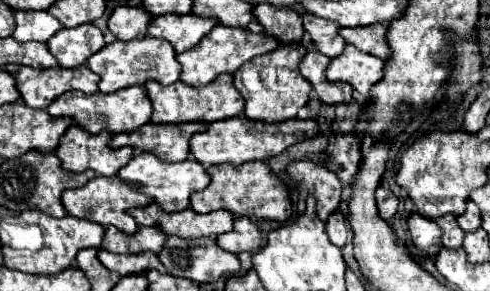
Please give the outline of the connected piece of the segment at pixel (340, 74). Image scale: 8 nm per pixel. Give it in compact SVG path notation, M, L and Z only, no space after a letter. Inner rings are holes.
M345 45L345 51L329 63L327 79L345 81L363 97L369 97L369 89L383 77L383 65L383 59L361 53L357 47Z

